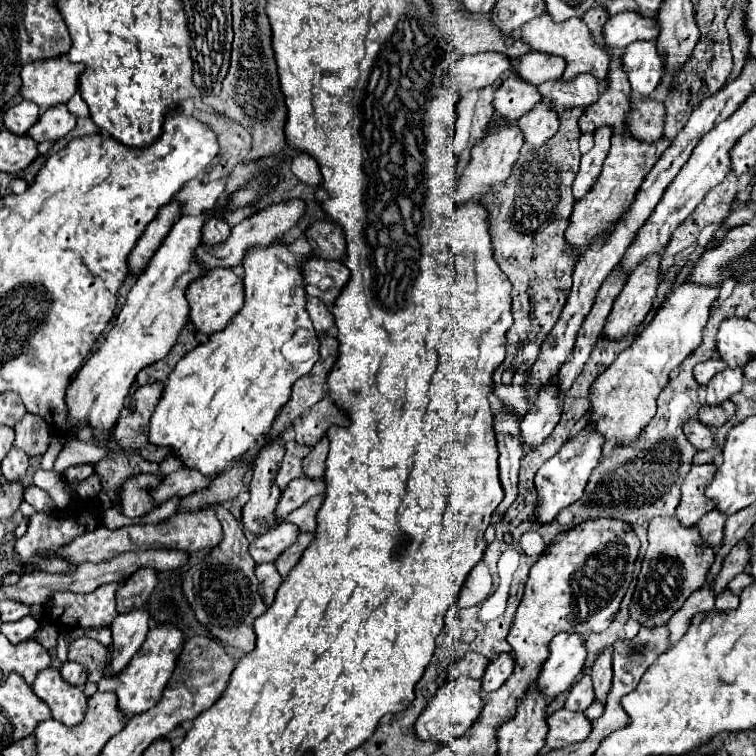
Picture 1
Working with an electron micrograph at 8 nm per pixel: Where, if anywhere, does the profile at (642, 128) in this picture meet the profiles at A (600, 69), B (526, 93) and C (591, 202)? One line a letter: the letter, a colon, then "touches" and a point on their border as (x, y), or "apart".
A: apart
B: apart
C: touches (642, 140)

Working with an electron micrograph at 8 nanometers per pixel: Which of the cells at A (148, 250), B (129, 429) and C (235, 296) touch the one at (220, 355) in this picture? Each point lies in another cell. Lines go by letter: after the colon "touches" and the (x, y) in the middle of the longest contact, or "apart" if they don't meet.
A: apart
B: touches (149, 425)
C: touches (236, 312)

